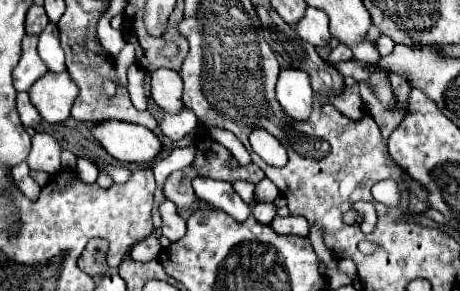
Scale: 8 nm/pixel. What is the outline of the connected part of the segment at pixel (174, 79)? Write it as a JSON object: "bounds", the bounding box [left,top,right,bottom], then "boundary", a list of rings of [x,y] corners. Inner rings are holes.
{"bounds":[151,68,183,110],"boundary":[[[159,68],[153,72],[151,78],[151,96],[153,100],[165,108],[165,110],[179,110],[181,106],[181,94],[183,94],[183,78],[179,72]]]}

